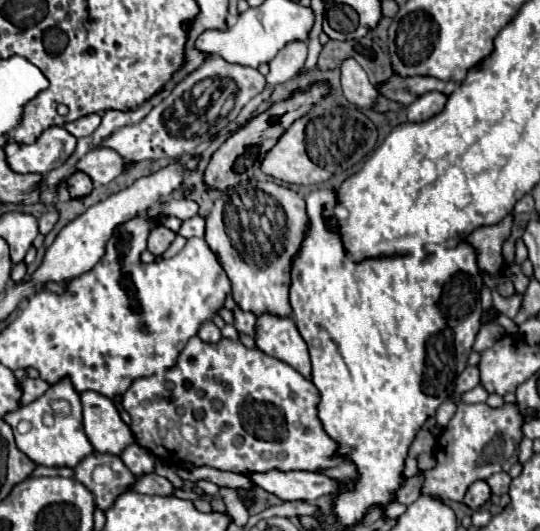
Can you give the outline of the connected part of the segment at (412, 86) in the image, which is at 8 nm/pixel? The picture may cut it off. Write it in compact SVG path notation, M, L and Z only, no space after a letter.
M393 75L389 83L381 87L385 97L399 101L403 105L411 105L417 97L429 91L439 91L449 97L457 89L459 89L459 83L453 83L453 81L441 81L435 77L399 77L399 75Z

